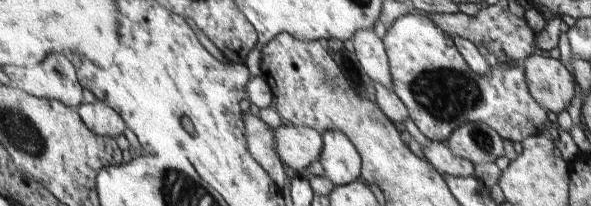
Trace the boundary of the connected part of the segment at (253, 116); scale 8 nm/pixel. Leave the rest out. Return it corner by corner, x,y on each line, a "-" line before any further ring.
244,113
244,131
248,139
248,151
252,151
252,157
264,171
271,175
278,187
284,187
288,177
284,171
284,164
276,153
274,143
274,129
260,119
257,113

